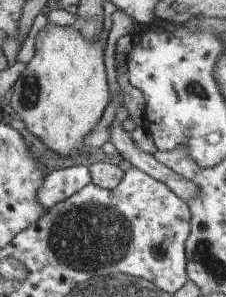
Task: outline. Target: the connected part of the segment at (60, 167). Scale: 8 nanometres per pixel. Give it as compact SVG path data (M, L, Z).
M69 163L57 164L46 175L36 192L38 203L45 210L49 210L54 204L68 199L90 182L88 165L84 163L78 166L72 166Z

